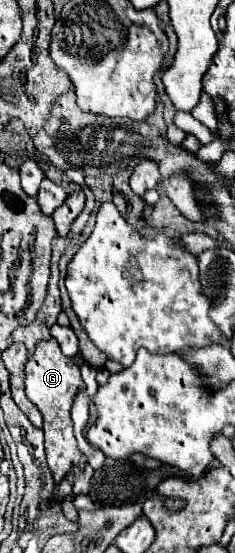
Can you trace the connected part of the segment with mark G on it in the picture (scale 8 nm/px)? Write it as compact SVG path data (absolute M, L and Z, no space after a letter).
M55 338L43 340L37 344L35 354L25 364L25 392L27 398L41 410L43 414L43 432L45 432L45 452L47 452L47 464L53 472L55 482L61 482L61 478L73 468L73 466L85 466L87 458L77 446L77 440L73 436L73 424L71 424L71 402L75 392L83 386L79 366L73 362L73 358L63 356L59 344Z

